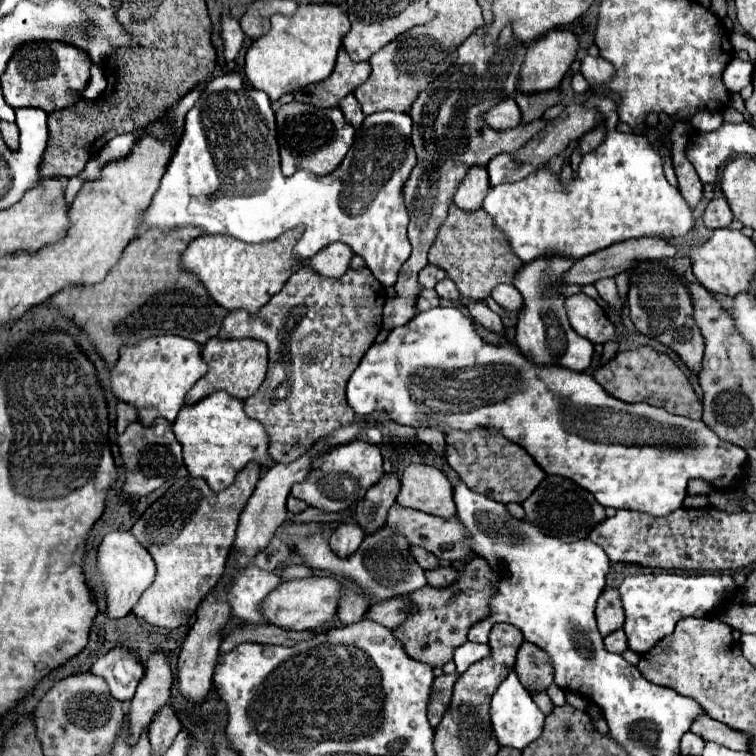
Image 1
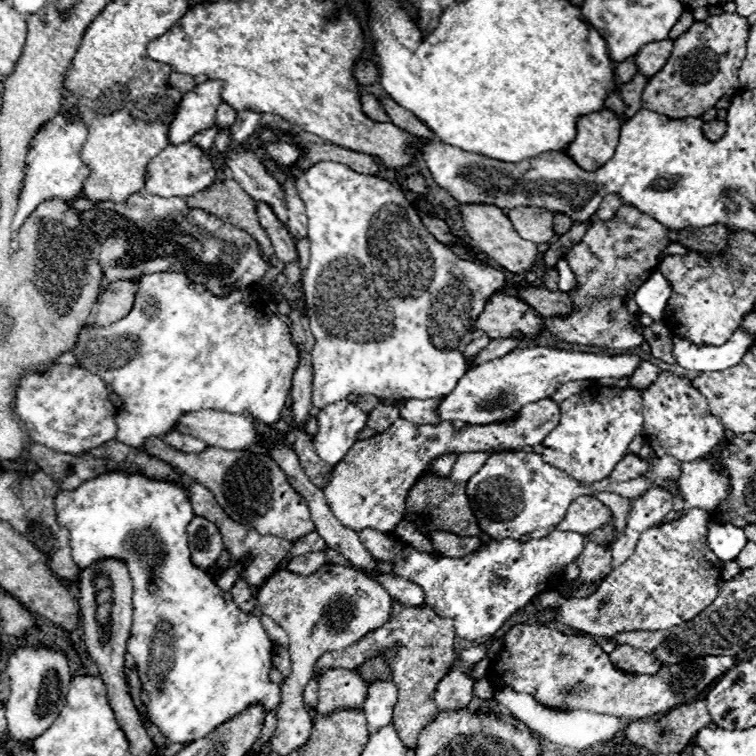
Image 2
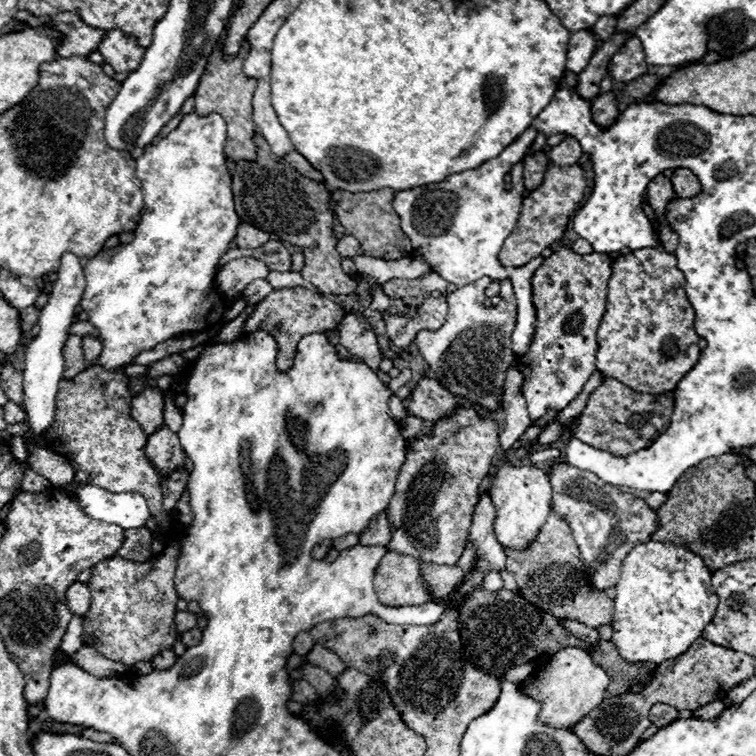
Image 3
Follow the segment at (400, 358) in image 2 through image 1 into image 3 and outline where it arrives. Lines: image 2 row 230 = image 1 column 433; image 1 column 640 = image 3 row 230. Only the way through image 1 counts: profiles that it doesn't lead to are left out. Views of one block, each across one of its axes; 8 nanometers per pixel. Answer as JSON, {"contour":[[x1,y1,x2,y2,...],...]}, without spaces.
{"contour":[[534,128,526,130,526,134,522,134,522,138,518,138,518,142,514,142,514,146,508,146,498,158,490,160,490,162,484,162,478,170,470,170,470,174,462,172,462,174,452,174,450,178,446,178,444,182,440,184,430,184,430,186,418,186,414,190,402,190,402,192,396,192,394,196,394,212,400,216,402,220,402,230,404,234,410,238,412,246,414,246,414,252,424,256,432,268,432,272,440,274,446,282,452,282,452,284,458,284,458,286,464,286,464,284,470,284,474,280,480,280,482,276,490,276,492,280,504,280,504,278,510,278,512,286,514,286,514,292,516,292,516,298,518,298,518,316,516,316,516,328,514,328,514,356,520,358,526,354,530,342,532,342,532,336,536,332,536,308,532,304,532,276,536,272,536,268,540,266,544,258,540,255,533,258,528,264,522,267,504,267,500,266,498,262,498,254,502,250,502,244,506,240,506,236,514,230,516,222,518,222,518,216,520,216,520,210,522,210,522,200,524,196,512,196,504,186,504,176,512,170,512,166,516,162,522,162,528,148,532,146,532,142,536,140,538,132]]}

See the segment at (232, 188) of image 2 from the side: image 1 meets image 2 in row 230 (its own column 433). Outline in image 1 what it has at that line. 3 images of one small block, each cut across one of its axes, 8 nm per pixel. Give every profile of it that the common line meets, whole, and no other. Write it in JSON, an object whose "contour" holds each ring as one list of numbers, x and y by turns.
{"contour":[[450,206,448,218,438,230,438,238,428,254,428,260,430,264,442,268,450,280,454,280,466,300,484,300,496,284,512,284,514,274,522,264,510,248,508,238,498,230,490,216,486,216,486,232,482,232,480,240,480,216,470,216,458,206]]}

